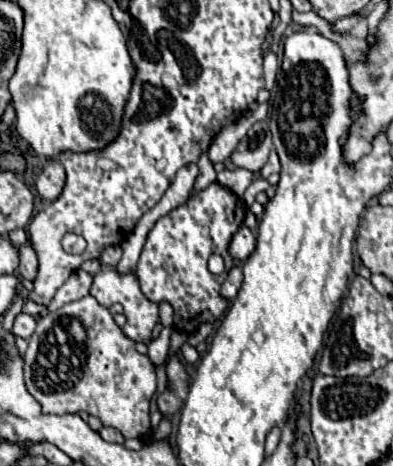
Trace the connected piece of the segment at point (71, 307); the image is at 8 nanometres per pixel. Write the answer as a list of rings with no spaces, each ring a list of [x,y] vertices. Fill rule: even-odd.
[[[92,295],[66,303],[38,321],[24,353],[24,379],[28,391],[42,405],[44,413],[64,415],[86,411],[98,417],[102,425],[116,427],[124,437],[144,439],[146,433],[150,433],[150,399],[156,393],[154,365],[148,355],[140,355],[134,349],[134,341],[122,333],[110,311]]]

